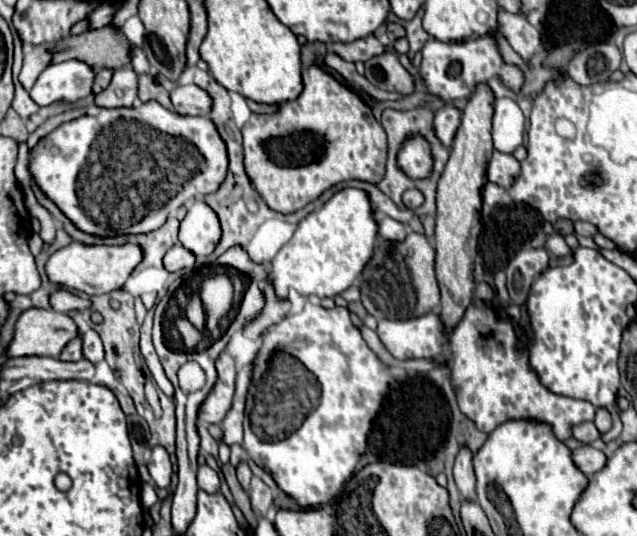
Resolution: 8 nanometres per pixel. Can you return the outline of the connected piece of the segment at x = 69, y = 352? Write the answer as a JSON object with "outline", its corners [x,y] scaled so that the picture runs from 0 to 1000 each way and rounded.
{"outline":[[[119,629],[113,632],[94,659],[97,674],[126,674],[129,670],[129,632]]]}

